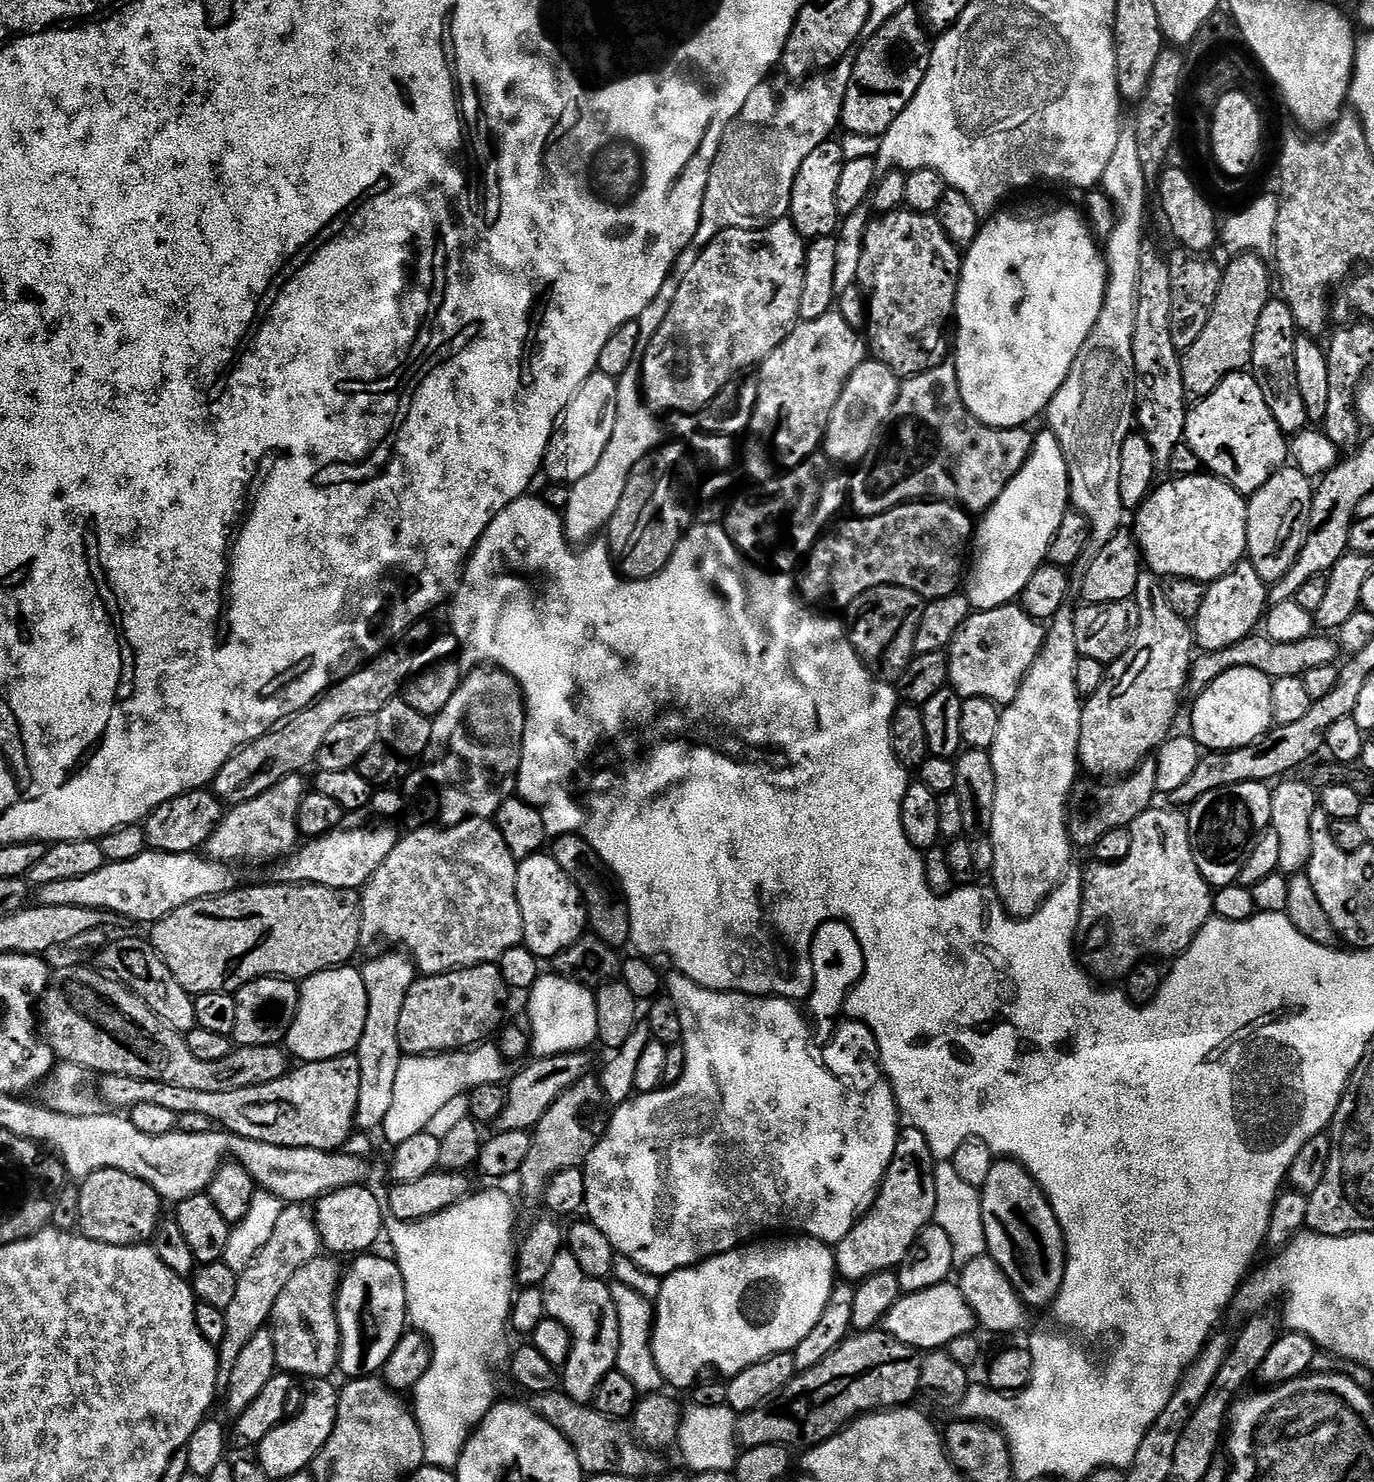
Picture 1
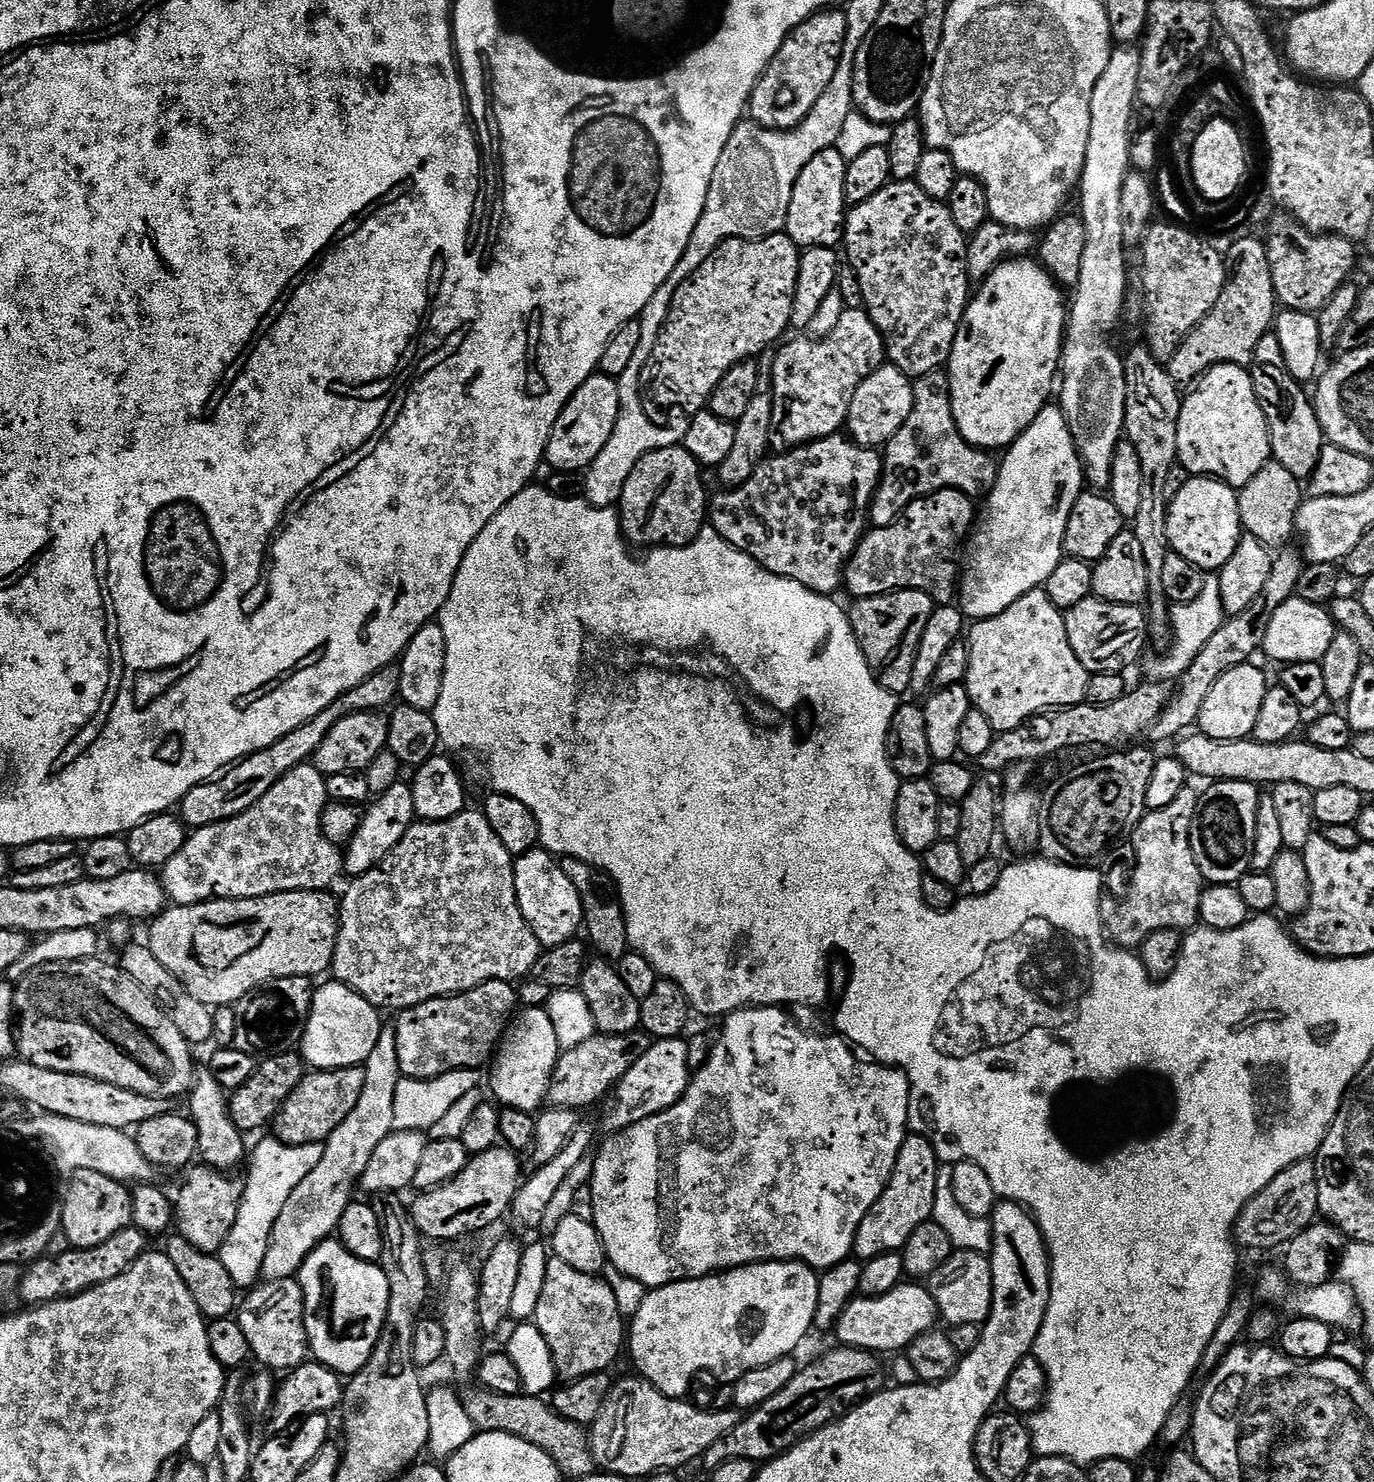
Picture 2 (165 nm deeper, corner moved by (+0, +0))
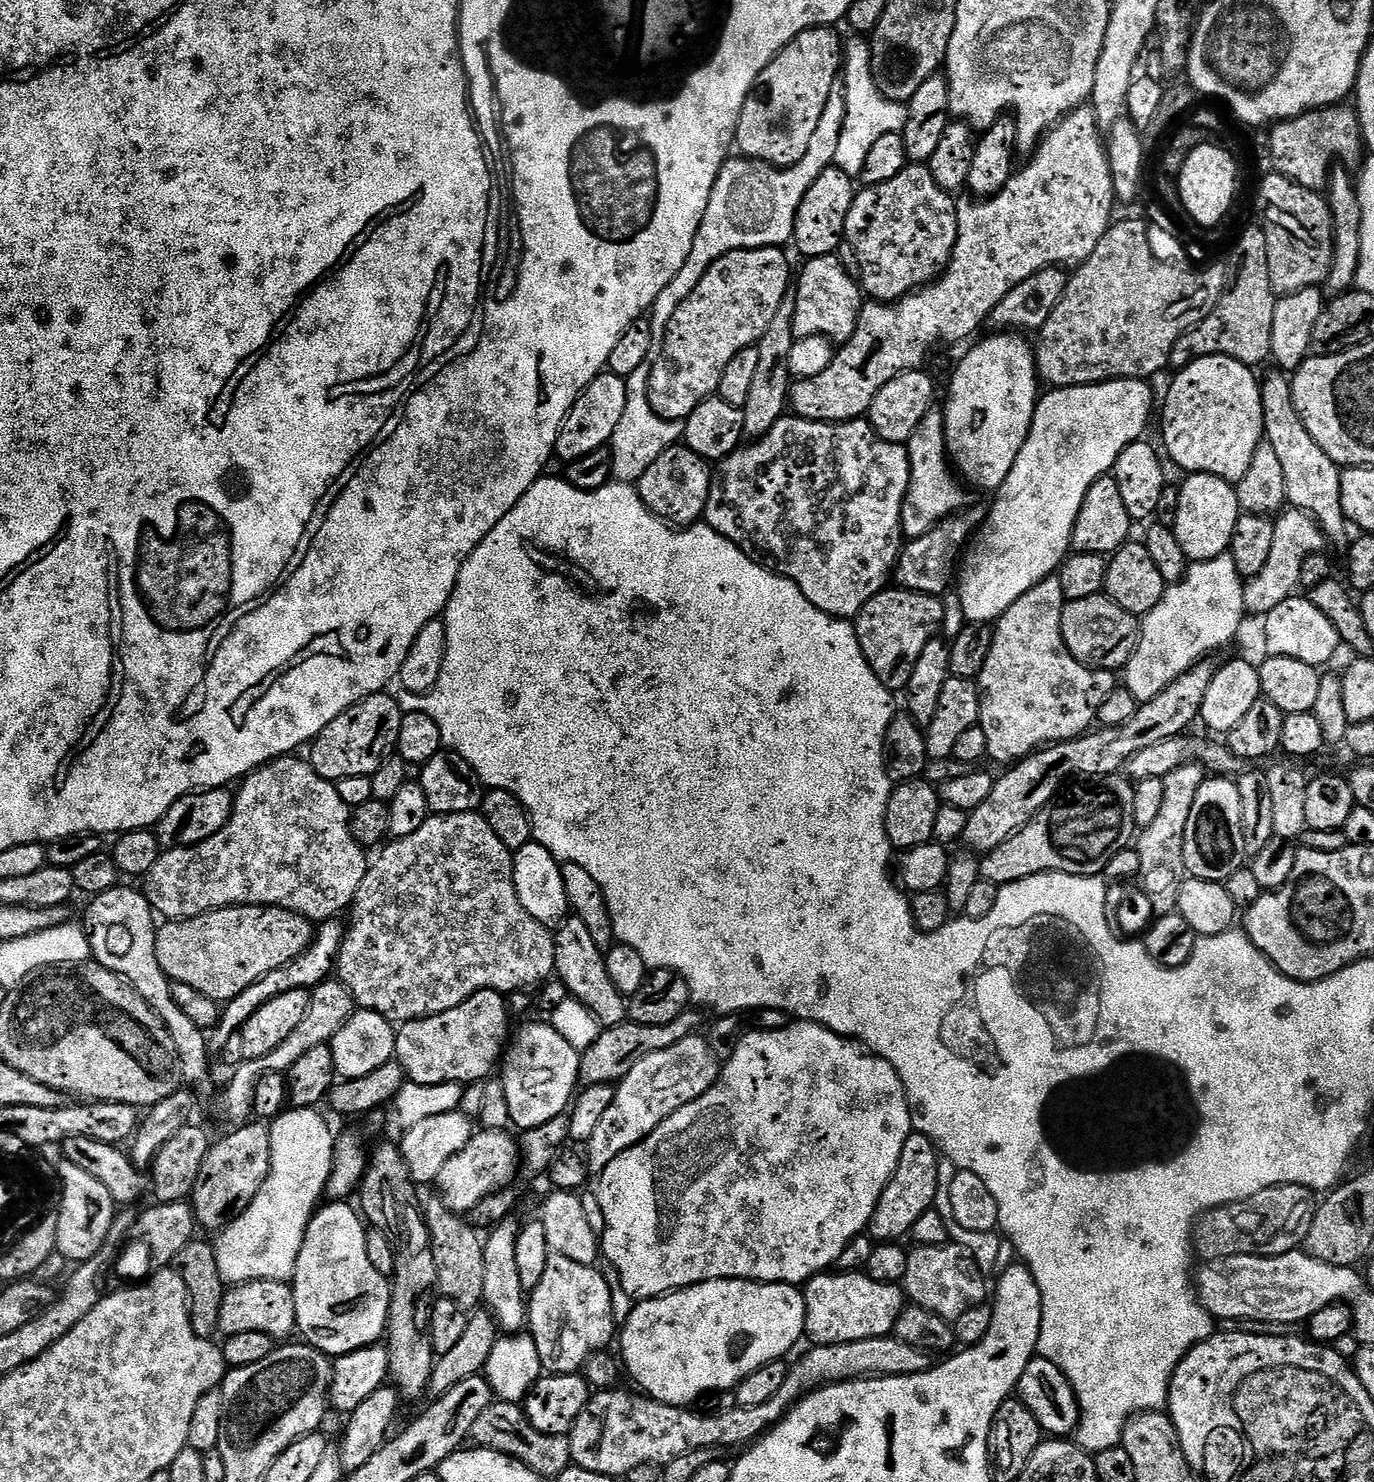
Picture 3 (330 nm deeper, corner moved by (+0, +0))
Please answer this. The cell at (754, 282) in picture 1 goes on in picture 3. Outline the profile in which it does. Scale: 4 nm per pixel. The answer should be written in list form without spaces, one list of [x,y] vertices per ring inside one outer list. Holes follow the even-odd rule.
[[[777,246],[739,248],[733,252],[726,252],[708,267],[692,293],[683,297],[676,305],[668,329],[664,331],[664,344],[651,361],[648,397],[650,406],[654,406],[654,414],[658,414],[664,420],[687,420],[694,406],[719,393],[722,370],[726,370],[730,358],[734,358],[738,350],[746,350],[760,343],[762,334],[766,334],[766,326],[770,326],[771,319],[774,318],[774,314],[778,314],[782,302],[790,292],[788,260],[784,257],[784,251],[783,247]]]

